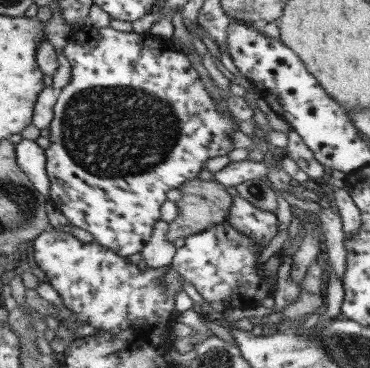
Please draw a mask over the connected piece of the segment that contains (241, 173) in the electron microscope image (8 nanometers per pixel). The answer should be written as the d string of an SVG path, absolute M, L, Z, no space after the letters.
M242 160L229 162L223 169L214 172L214 177L211 180L215 180L222 186L231 187L247 180L261 179L266 173L267 165L263 160Z

